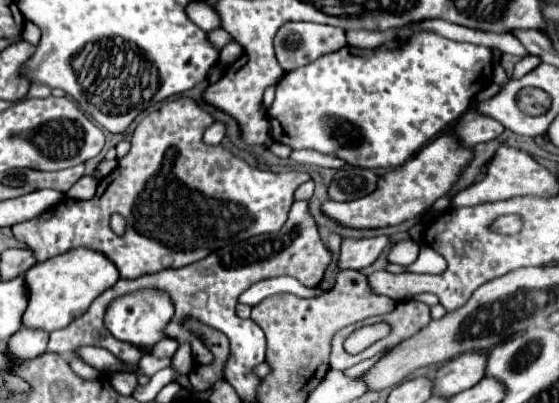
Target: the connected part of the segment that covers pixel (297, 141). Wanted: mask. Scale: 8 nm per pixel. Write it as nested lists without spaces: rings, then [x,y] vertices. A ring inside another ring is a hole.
[[[414,32],[410,38],[406,38],[400,46],[378,46],[374,50],[362,50],[354,46],[344,46],[342,50],[324,54],[322,58],[316,58],[316,62],[310,62],[302,68],[296,68],[288,74],[282,76],[282,80],[276,84],[276,98],[268,110],[268,122],[272,128],[272,138],[274,142],[286,144],[292,150],[318,150],[322,154],[332,154],[348,162],[350,166],[358,168],[392,168],[404,164],[408,158],[412,158],[422,146],[426,146],[436,134],[440,134],[446,126],[450,126],[456,118],[460,118],[462,112],[468,110],[470,100],[492,82],[492,50],[488,46],[476,46],[468,42],[454,42],[448,38],[442,38],[440,34],[434,32]]]

